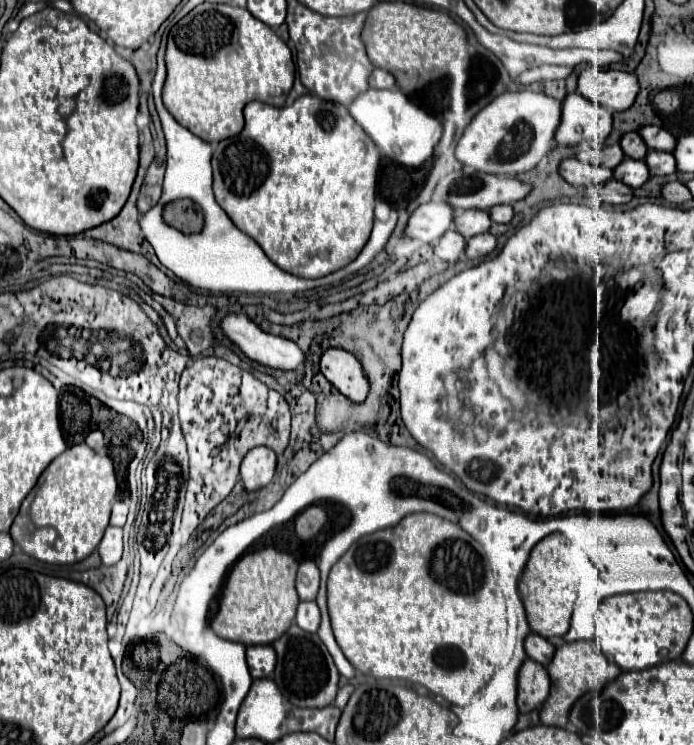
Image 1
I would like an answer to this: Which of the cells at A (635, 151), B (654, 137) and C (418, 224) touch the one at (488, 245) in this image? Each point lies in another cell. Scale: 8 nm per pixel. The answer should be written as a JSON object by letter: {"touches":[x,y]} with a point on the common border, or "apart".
{"A":"apart","B":"apart","C":"apart"}

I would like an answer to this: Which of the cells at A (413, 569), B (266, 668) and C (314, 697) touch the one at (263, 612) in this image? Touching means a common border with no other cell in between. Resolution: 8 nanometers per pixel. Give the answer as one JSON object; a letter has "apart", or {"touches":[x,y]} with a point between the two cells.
{"A":"apart","B":{"touches":[259,644]},"C":{"touches":[284,633]}}

